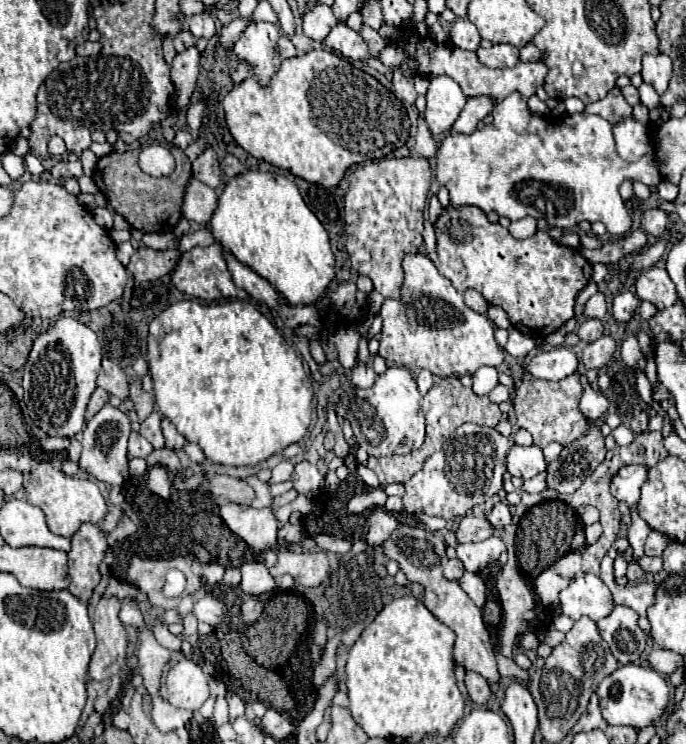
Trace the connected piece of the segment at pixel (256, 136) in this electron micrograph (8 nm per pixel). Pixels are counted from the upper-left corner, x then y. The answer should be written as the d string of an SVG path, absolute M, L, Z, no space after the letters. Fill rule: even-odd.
M312 50L304 56L282 60L280 70L266 88L260 86L254 76L246 78L226 94L222 106L232 138L248 154L324 188L336 188L350 166L386 158L410 138L410 118L402 102L374 76L354 68L348 60L330 50Z

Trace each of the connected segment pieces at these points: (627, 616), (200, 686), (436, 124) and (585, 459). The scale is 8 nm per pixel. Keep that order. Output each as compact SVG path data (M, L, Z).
M616 606L610 616L598 620L598 630L620 664L636 664L646 648L646 634L638 626L632 608Z
M180 660L170 668L166 676L168 702L176 708L200 710L200 706L210 696L208 682L210 682L210 676L204 674L198 664Z
M450 76L432 78L426 100L428 106L424 118L434 136L448 132L466 104L466 96L462 94L458 82L452 80Z
M590 422L590 428L584 436L566 446L560 456L548 464L548 488L558 492L574 492L582 482L592 474L592 470L602 464L606 454L604 436L596 422Z

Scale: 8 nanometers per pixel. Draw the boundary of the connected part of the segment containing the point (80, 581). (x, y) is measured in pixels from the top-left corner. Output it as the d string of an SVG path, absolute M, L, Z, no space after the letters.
M84 522L72 536L72 548L68 552L68 590L88 602L96 584L100 582L100 564L108 550L106 532L98 524Z

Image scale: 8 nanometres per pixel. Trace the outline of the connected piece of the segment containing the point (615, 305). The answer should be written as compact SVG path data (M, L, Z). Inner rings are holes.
M632 292L616 294L614 300L612 300L612 316L614 316L614 320L628 322L630 316L636 312L638 304L640 304L640 300Z

